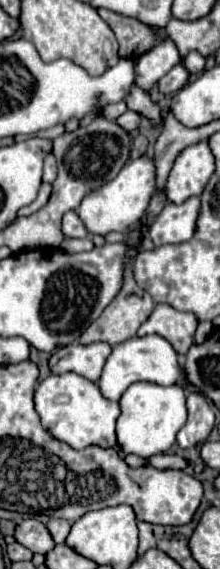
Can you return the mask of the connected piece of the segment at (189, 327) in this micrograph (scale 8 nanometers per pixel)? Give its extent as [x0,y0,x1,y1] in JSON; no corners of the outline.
[137,304,197,354]

